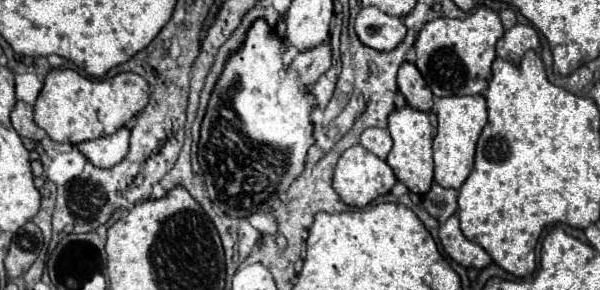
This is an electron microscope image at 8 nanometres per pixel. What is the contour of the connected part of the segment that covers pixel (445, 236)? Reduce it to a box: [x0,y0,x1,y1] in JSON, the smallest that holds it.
[440,215,492,269]

